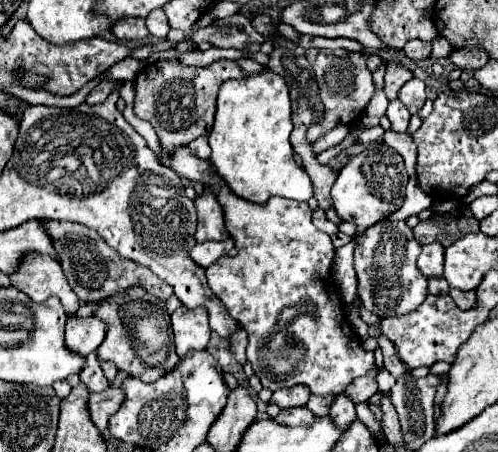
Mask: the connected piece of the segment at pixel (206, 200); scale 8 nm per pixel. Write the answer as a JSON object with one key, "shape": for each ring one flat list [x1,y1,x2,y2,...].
{"shape":[[204,186,204,192,194,198,196,212,198,212,198,228,196,228,196,242,204,240,228,240,230,234,224,224,224,210,216,198,216,194,210,192,210,188]]}

